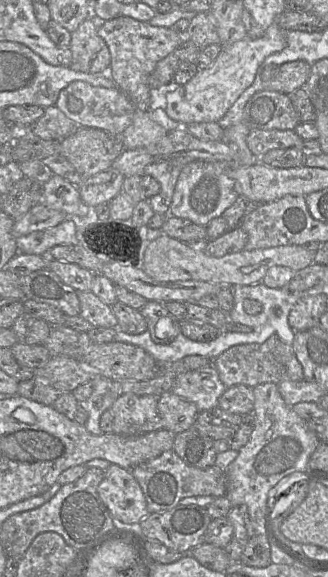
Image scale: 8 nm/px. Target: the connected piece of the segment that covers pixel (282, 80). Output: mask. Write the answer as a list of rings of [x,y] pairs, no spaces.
[[[291,61],[279,66],[274,78],[265,84],[265,89],[291,95],[304,88],[310,75],[311,65],[305,61]]]

